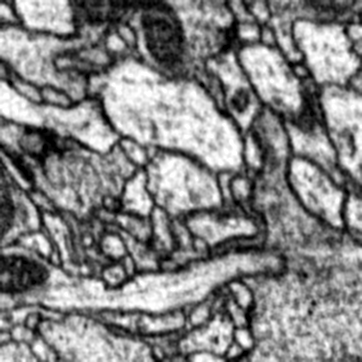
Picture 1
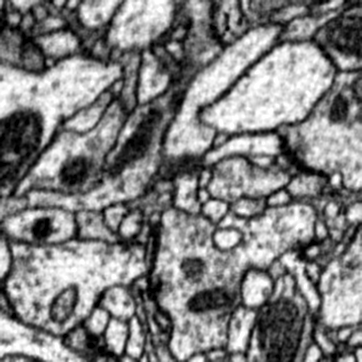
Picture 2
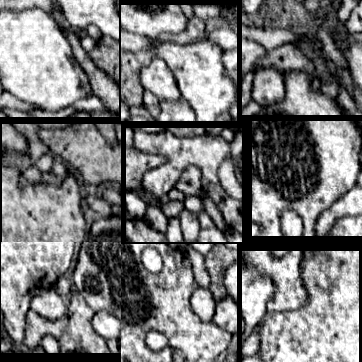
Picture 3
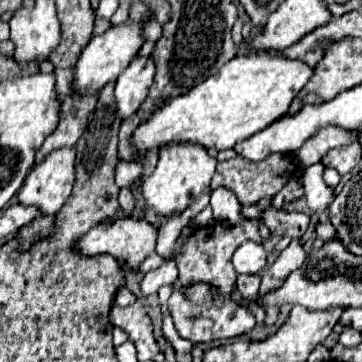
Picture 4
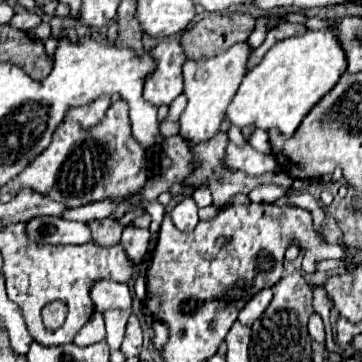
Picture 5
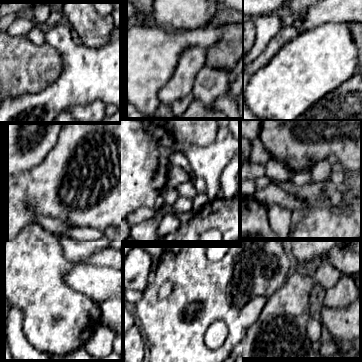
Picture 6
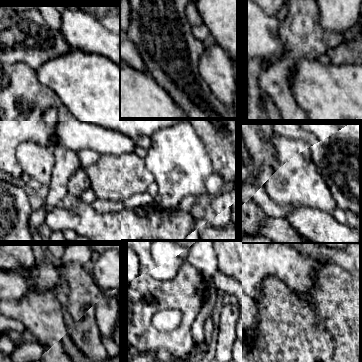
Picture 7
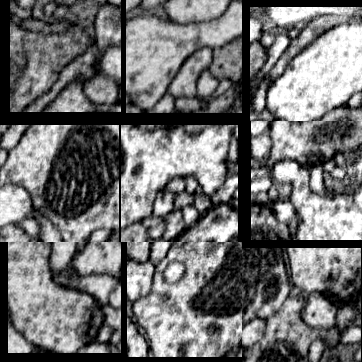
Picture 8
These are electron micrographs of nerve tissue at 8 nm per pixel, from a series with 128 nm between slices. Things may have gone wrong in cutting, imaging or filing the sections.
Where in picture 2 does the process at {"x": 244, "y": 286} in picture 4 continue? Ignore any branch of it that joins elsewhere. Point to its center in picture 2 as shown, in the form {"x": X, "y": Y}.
{"x": 240, "y": 327}

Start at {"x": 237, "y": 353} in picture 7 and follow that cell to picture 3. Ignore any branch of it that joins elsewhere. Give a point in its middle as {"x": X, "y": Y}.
{"x": 248, "y": 293}

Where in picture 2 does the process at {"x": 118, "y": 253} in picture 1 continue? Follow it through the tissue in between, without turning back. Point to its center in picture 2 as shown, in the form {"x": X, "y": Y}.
{"x": 258, "y": 288}

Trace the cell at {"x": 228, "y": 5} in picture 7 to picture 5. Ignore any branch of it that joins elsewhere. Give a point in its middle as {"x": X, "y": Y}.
{"x": 168, "y": 12}

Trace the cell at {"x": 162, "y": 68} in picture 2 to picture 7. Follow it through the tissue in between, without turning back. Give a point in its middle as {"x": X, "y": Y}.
{"x": 214, "y": 66}

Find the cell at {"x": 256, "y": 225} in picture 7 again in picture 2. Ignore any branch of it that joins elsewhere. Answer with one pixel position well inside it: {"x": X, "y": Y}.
{"x": 114, "y": 216}

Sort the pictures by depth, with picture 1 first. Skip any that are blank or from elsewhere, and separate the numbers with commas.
1, 4, 7, 2, 5, 6, 8, 3

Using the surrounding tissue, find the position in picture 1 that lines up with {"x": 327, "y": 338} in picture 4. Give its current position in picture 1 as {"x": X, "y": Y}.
{"x": 34, "y": 338}

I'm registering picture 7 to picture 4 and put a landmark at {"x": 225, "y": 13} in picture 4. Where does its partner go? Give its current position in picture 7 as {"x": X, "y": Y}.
{"x": 135, "y": 5}

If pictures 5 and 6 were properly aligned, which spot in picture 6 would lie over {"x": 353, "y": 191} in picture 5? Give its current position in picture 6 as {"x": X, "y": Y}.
{"x": 351, "y": 186}

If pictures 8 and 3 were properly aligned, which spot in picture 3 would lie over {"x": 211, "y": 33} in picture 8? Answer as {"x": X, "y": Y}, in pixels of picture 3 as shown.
{"x": 150, "y": 46}

